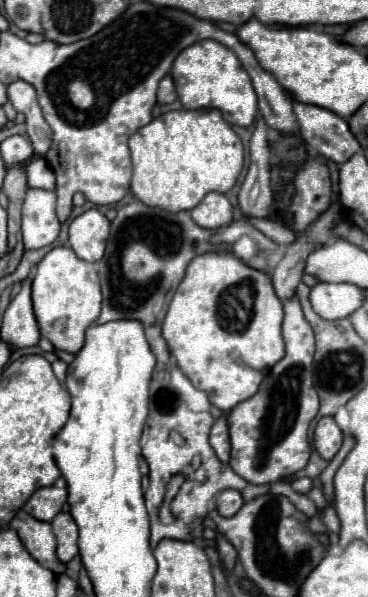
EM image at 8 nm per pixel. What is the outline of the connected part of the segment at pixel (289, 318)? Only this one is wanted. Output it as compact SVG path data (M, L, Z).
M298 293L284 301L282 337L286 343L286 355L268 371L258 393L236 405L226 415L232 443L230 467L254 485L276 483L308 465L308 427L320 407L318 393L312 383L314 333L308 321L304 321Z

